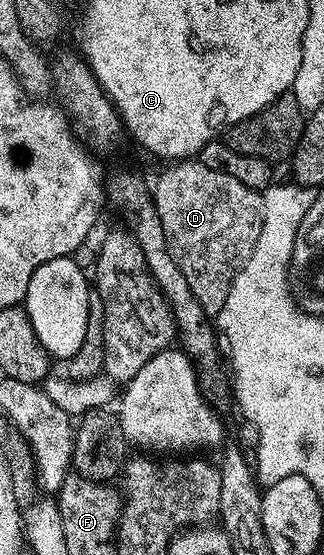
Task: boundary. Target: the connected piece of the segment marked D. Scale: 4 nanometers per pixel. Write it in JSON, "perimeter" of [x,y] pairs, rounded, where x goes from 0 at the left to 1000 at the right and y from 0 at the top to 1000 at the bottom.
{"perimeter":[[[611,285],[537,292],[515,303],[525,305],[469,332],[481,386],[506,407],[506,429],[525,456],[543,465],[543,479],[556,479],[568,501],[580,501],[580,515],[593,530],[605,530],[605,544],[617,544],[639,571],[660,573],[704,539],[704,523],[728,494],[753,479],[765,458],[778,458],[790,429],[802,429],[809,355],[790,342],[750,335],[728,321],[676,314],[670,306],[642,306],[642,299],[630,299]]]}

